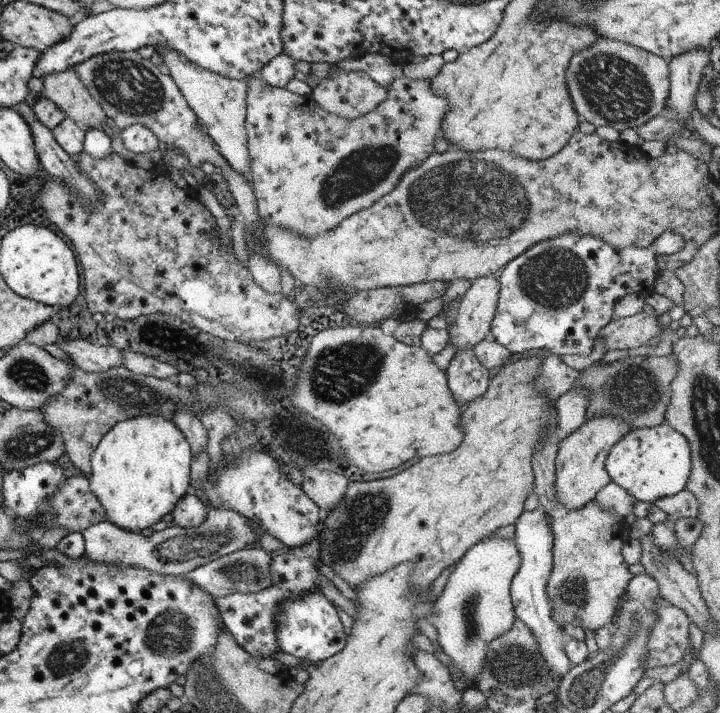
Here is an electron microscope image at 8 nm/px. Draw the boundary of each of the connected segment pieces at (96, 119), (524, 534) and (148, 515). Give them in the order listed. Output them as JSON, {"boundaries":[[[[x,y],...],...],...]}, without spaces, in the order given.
{"boundaries":[[[[72,68],[46,74],[42,82],[41,97],[52,100],[85,131],[100,129],[106,123],[107,116],[101,104],[92,98],[86,85]]],[[[537,508],[524,511],[515,522],[514,542],[520,552],[520,568],[514,575],[511,584],[511,599],[517,618],[520,618],[538,642],[540,654],[546,660],[545,670],[554,676],[554,682],[561,682],[563,676],[573,667],[566,652],[564,652],[566,635],[562,628],[552,618],[552,607],[546,594],[546,586],[553,567],[554,532],[548,514]]],[[[156,415],[122,420],[107,431],[91,453],[92,474],[88,477],[90,490],[104,506],[106,521],[128,532],[147,533],[150,526],[154,526],[174,510],[184,494],[191,492],[191,464],[190,444],[172,419]]]]}

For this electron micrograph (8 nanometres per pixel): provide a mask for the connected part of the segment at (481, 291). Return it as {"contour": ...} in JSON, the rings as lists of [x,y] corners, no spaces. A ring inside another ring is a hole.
{"contour":[[[484,276],[472,281],[471,287],[461,298],[456,320],[450,326],[449,342],[456,348],[456,352],[473,348],[481,340],[489,338],[491,324],[497,310],[499,292],[500,282],[494,277]]]}

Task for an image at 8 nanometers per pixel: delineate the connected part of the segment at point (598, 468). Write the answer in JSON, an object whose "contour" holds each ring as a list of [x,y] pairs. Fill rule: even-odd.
{"contour":[[[598,416],[598,418],[586,419],[576,432],[561,437],[555,460],[554,490],[556,490],[556,498],[568,510],[582,508],[586,503],[592,501],[604,486],[610,484],[611,478],[606,470],[605,460],[612,446],[631,430],[632,426],[620,418]]]}

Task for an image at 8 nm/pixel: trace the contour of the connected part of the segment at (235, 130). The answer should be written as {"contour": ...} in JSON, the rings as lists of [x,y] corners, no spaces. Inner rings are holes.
{"contour":[[[158,44],[155,50],[170,70],[169,75],[184,95],[188,106],[196,112],[196,116],[202,121],[205,132],[216,142],[216,147],[226,162],[232,166],[232,170],[236,170],[236,172],[240,172],[250,179],[250,152],[248,152],[248,136],[245,124],[248,80],[252,80],[254,75],[250,74],[242,80],[229,79],[200,68],[198,64],[188,60],[184,54],[180,54],[174,48],[168,48],[164,44]]]}

